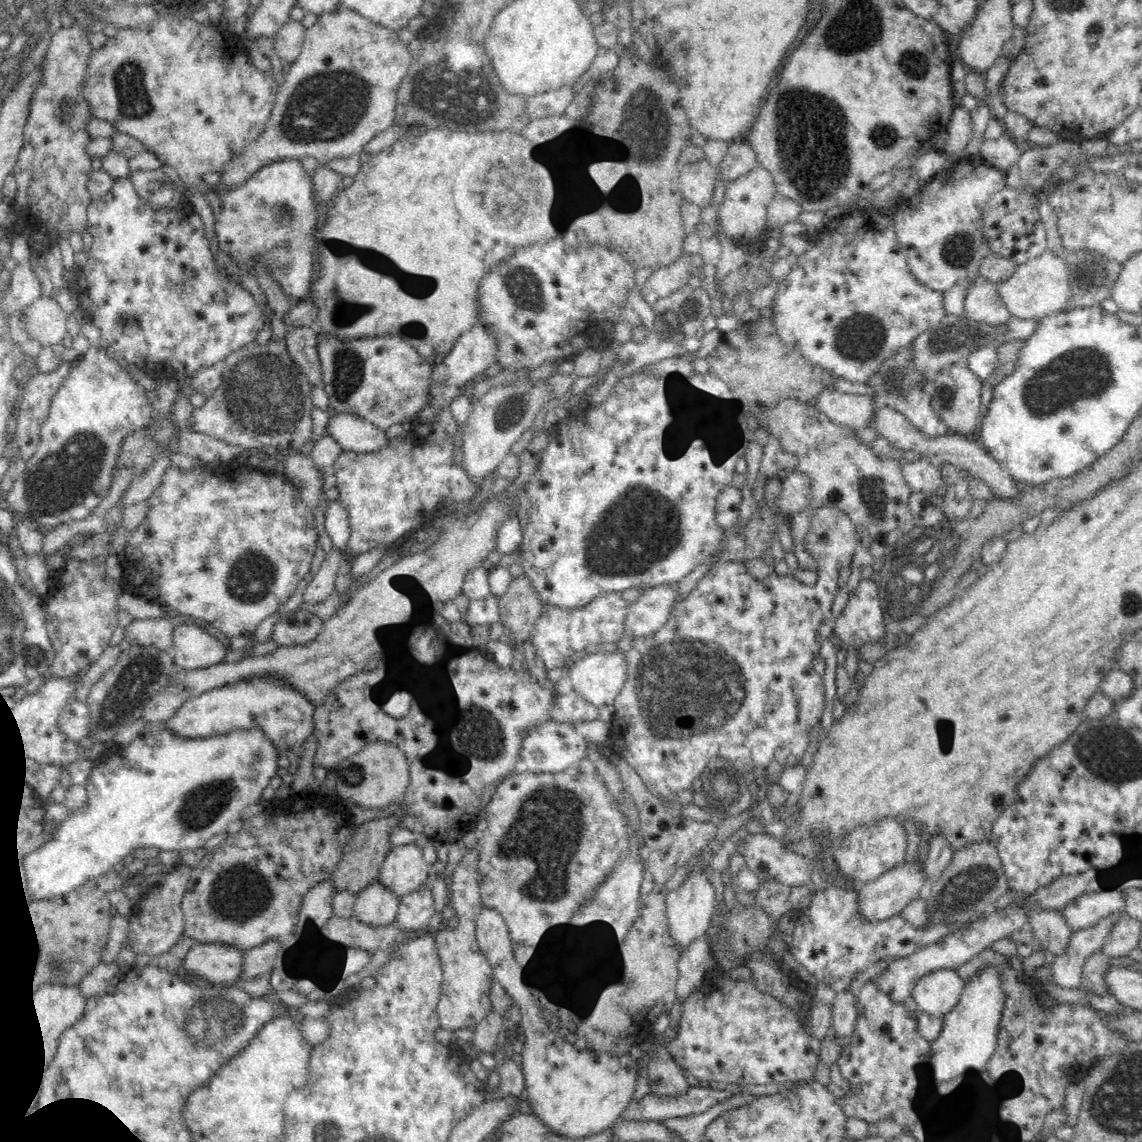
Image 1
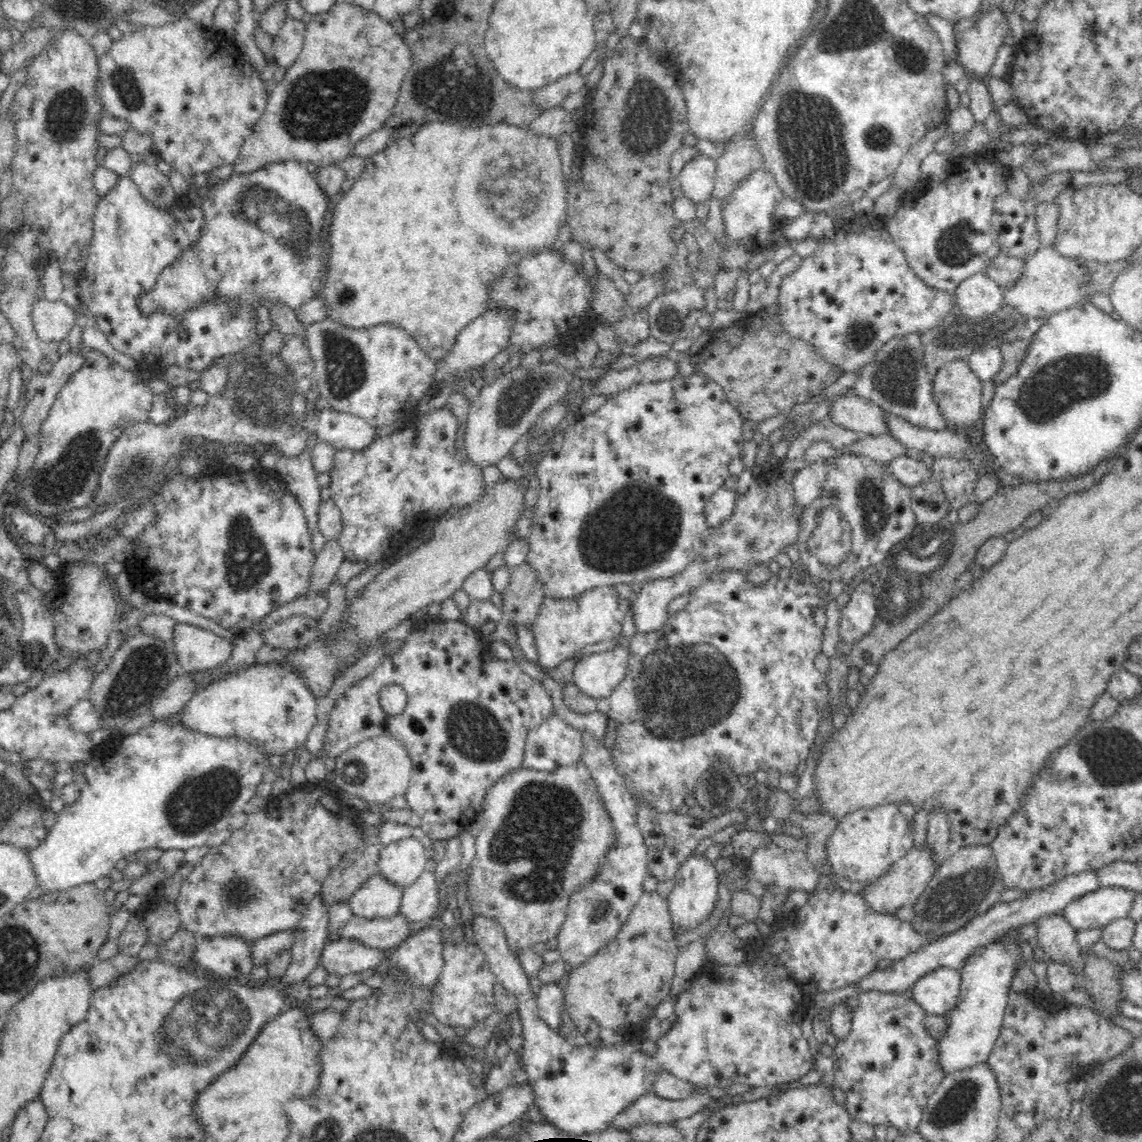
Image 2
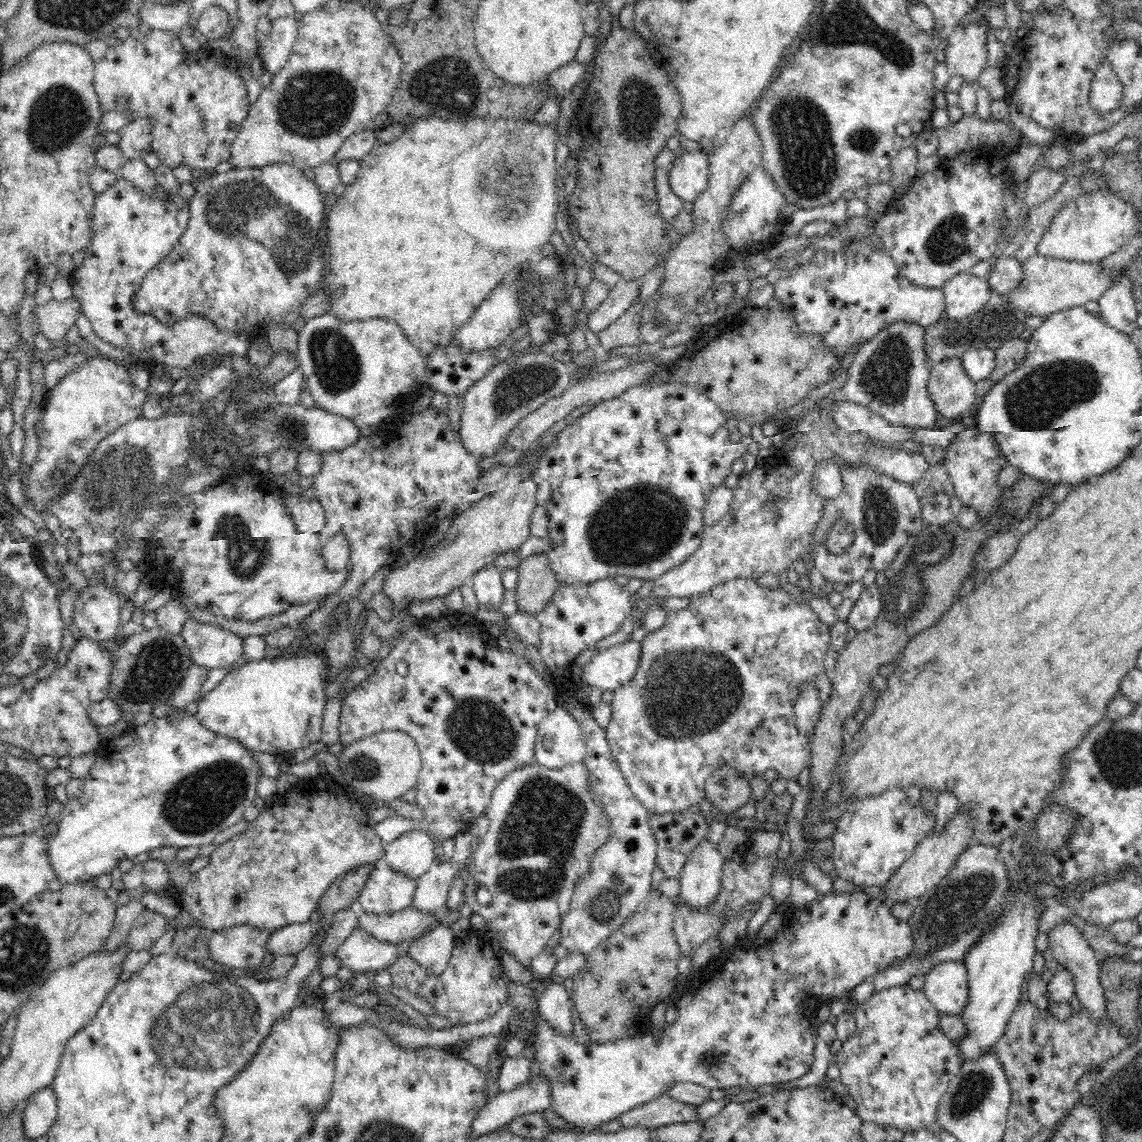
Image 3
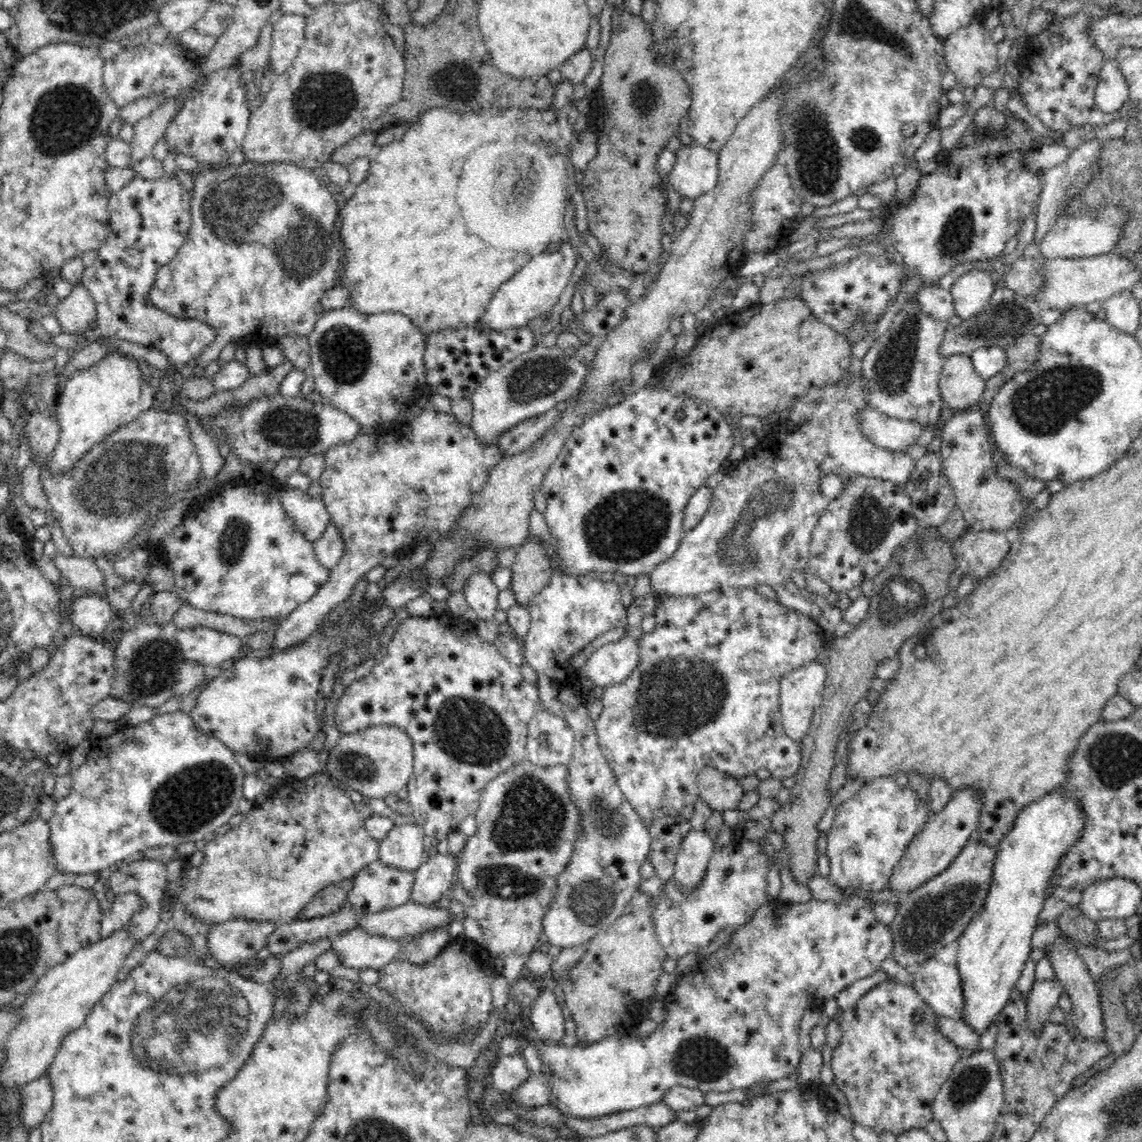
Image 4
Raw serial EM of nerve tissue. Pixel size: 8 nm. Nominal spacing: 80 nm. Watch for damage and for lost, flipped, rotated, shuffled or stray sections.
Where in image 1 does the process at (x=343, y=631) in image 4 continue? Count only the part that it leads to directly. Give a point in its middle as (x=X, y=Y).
(x=287, y=717)

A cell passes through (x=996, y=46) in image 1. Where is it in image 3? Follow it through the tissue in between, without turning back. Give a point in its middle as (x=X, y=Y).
(x=967, y=49)

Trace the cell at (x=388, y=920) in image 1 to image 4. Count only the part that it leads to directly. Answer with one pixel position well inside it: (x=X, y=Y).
(x=379, y=888)

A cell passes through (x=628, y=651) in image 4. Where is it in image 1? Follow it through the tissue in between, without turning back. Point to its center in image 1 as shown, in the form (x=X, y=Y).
(x=597, y=679)

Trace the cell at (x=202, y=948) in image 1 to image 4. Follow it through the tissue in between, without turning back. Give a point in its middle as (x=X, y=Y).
(x=233, y=943)

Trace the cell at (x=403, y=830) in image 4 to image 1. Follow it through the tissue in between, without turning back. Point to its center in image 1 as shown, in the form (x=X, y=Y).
(x=404, y=870)

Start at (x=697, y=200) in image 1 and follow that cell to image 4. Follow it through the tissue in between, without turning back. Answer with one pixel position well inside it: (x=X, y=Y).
(x=696, y=171)

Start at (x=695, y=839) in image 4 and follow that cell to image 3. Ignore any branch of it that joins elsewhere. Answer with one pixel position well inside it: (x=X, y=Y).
(x=701, y=879)

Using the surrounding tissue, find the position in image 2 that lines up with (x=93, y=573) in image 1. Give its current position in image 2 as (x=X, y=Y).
(x=93, y=573)

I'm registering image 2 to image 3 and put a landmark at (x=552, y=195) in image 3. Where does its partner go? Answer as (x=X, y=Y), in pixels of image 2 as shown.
(x=560, y=194)

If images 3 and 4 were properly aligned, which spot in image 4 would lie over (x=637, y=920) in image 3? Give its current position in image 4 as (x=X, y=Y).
(x=629, y=921)

